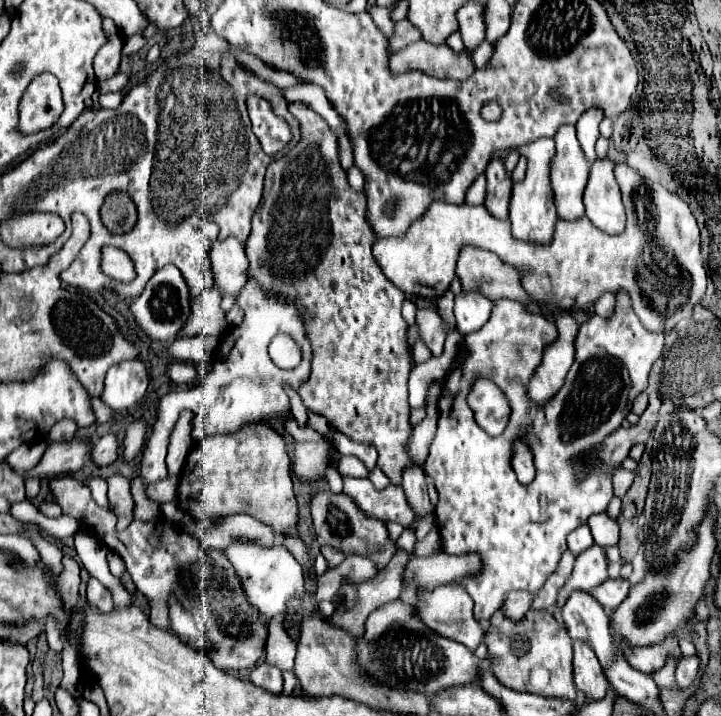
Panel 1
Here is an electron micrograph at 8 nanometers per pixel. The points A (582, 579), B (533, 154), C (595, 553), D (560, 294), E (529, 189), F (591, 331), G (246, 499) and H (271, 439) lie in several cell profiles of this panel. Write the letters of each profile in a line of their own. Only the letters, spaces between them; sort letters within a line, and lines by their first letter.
A C
B E
D
F
G H

